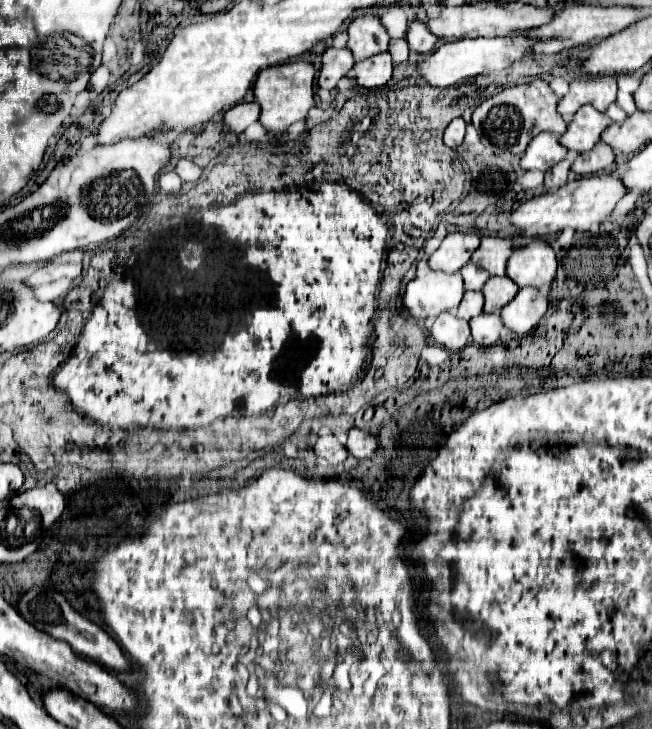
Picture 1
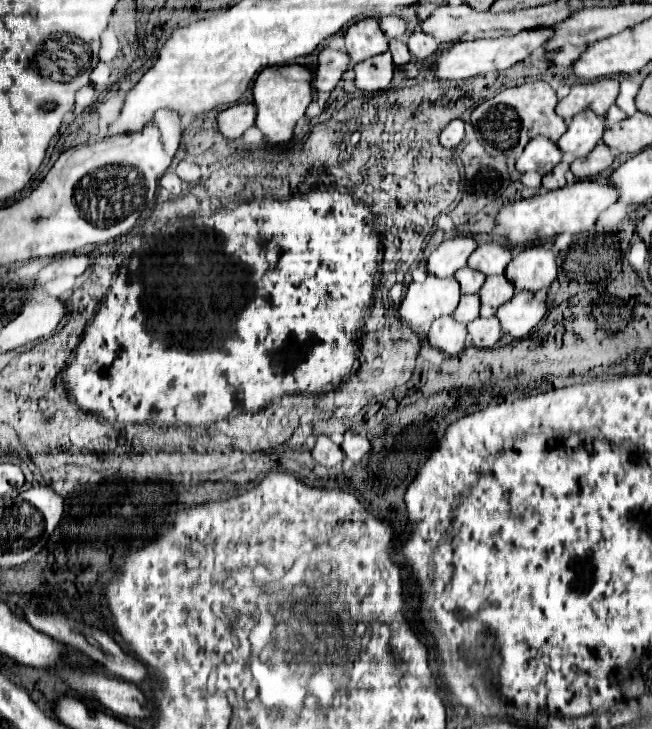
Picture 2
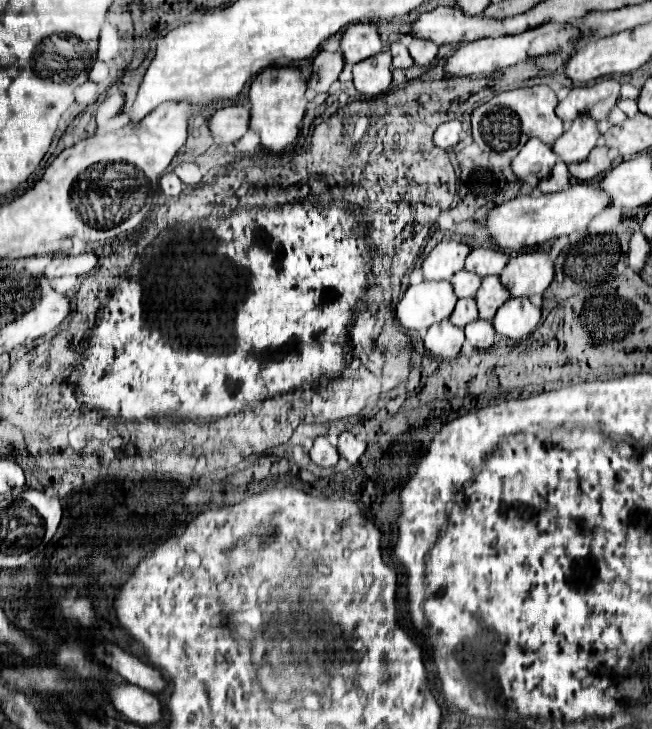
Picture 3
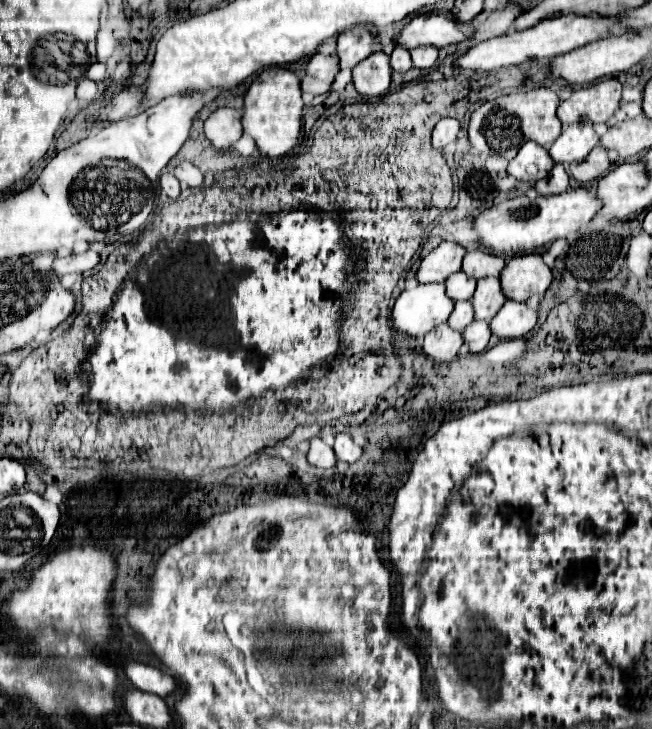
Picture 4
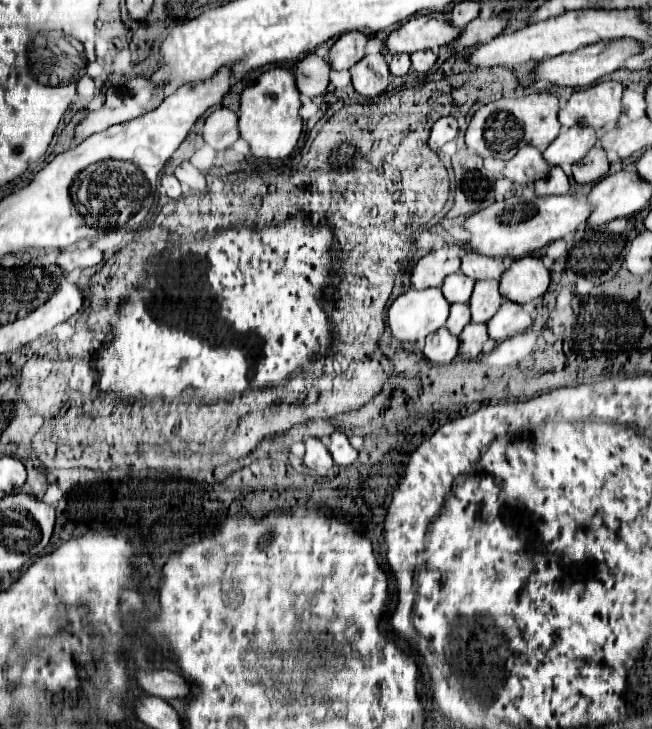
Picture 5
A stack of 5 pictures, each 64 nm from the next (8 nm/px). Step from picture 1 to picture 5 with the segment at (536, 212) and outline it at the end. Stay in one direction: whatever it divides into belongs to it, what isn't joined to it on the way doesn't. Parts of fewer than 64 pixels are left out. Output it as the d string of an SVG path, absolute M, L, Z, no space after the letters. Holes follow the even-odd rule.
M540 196L540 198L534 198L532 202L526 202L522 198L510 198L510 200L504 200L504 202L494 202L492 206L472 214L470 218L464 220L464 230L468 232L468 240L466 240L466 246L470 252L476 252L480 256L490 256L490 258L506 258L510 256L512 260L518 260L518 258L526 258L532 254L532 250L540 250L544 246L548 246L550 242L556 242L560 238L564 238L566 234L574 234L576 228L580 224L584 224L590 216L590 206L588 202L582 198L578 200L576 196Z

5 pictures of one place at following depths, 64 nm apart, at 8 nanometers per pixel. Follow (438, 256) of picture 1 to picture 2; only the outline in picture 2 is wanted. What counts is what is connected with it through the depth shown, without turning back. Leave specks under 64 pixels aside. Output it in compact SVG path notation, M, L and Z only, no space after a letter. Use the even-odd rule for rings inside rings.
M466 236L446 238L426 260L426 270L438 278L452 278L454 272L466 266L468 256L476 250L476 240Z

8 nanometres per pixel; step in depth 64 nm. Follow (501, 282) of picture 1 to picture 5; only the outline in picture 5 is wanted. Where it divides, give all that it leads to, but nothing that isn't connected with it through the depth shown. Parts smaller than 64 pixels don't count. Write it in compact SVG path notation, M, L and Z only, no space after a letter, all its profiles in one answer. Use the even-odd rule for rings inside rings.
M496 280L476 282L472 298L470 298L472 322L476 322L476 324L488 322L498 312L500 304L502 304L502 296L498 292L498 282Z

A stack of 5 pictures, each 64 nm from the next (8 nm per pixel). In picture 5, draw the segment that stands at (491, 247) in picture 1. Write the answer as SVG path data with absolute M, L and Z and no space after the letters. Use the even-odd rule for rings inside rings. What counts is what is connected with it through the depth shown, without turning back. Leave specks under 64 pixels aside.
M466 254L462 258L462 268L460 268L460 272L472 280L492 280L492 278L500 280L504 270L506 268L502 260L492 260L480 254Z

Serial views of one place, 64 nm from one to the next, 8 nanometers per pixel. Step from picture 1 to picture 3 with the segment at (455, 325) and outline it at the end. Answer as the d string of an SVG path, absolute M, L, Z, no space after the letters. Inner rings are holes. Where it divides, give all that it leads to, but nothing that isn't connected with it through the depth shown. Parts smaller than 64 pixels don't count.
M450 320L434 324L424 336L424 348L442 360L456 358L460 354L462 344L464 344L464 330L450 324Z

